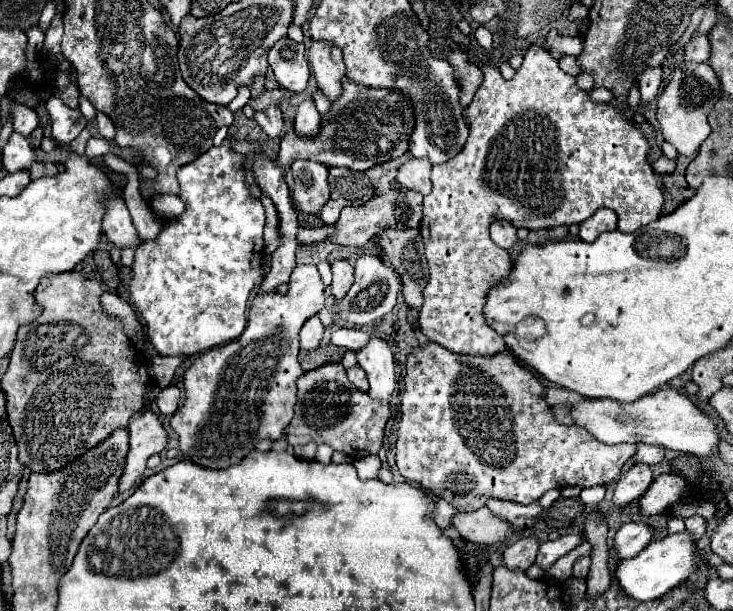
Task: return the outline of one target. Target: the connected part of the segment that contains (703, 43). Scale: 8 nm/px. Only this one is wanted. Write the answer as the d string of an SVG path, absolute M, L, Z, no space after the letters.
M707 34L691 38L685 46L685 60L687 62L707 62L709 60L709 42Z

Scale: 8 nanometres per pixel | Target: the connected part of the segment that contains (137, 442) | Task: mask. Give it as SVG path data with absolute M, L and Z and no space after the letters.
M139 410L129 420L129 458L125 464L125 474L119 482L119 492L125 492L133 482L145 472L149 456L163 452L167 446L167 430L163 428L159 416L151 410Z

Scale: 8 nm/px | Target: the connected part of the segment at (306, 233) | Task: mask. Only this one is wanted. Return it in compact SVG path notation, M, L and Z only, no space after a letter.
M323 226L323 232L321 232L321 228L299 228L299 232L297 232L297 244L319 242L319 240L327 238L327 234L329 234L329 226Z

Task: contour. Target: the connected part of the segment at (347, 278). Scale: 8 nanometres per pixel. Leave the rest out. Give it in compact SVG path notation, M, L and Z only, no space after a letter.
M331 260L331 270L333 270L331 292L335 298L341 298L353 284L353 266L347 260Z

